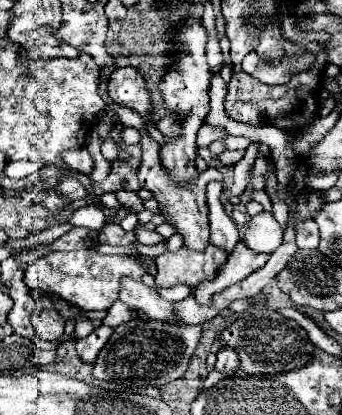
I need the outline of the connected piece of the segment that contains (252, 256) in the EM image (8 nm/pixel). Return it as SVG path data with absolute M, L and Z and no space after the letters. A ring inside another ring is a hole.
M239 242L233 250L233 254L229 256L227 264L221 268L219 276L215 276L215 280L211 280L211 284L199 284L195 288L195 296L197 296L197 302L205 304L205 302L211 302L211 296L233 286L235 282L243 280L245 276L249 276L251 272L259 270L267 260L269 260L271 254L259 254L251 248L247 248L245 242Z

